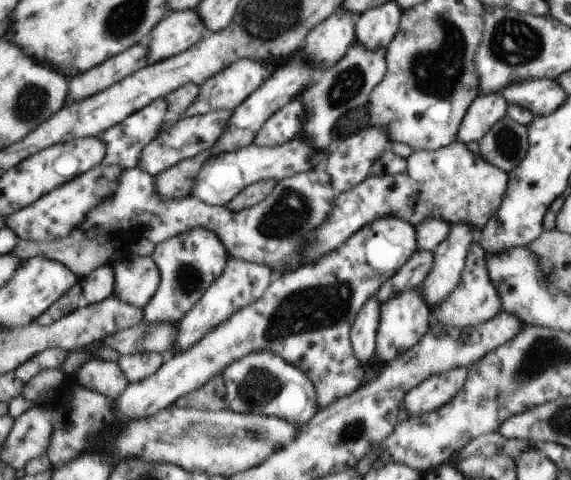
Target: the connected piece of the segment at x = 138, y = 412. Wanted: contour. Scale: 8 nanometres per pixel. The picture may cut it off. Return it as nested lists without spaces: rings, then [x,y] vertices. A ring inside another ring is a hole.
[[[383,217],[357,231],[347,242],[333,252],[324,254],[318,261],[278,276],[256,303],[236,312],[231,319],[221,323],[189,351],[164,361],[160,370],[149,379],[141,383],[131,383],[126,392],[116,400],[116,411],[122,424],[131,419],[147,419],[175,405],[181,397],[203,388],[236,361],[262,350],[270,350],[281,355],[289,364],[300,368],[311,379],[318,392],[320,410],[335,403],[337,399],[351,395],[357,387],[361,386],[364,373],[352,352],[350,340],[352,324],[366,301],[373,297],[416,251],[415,228],[408,221],[397,217]]]

